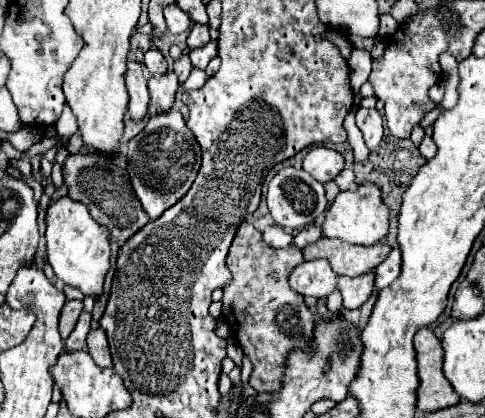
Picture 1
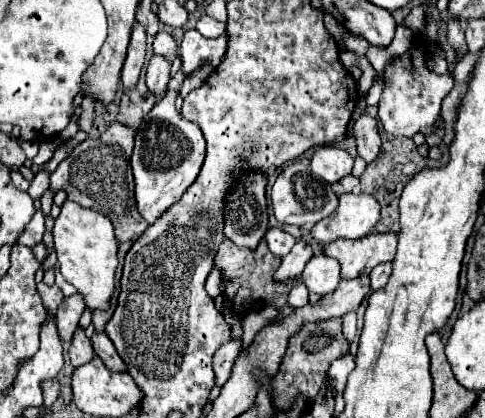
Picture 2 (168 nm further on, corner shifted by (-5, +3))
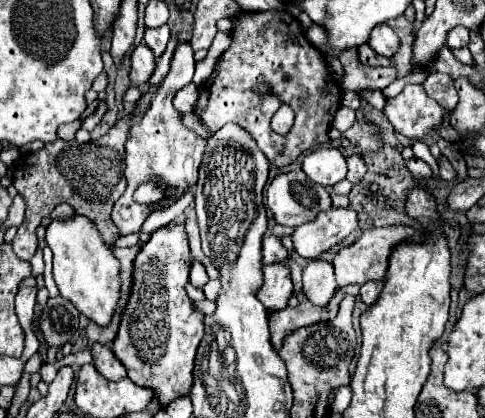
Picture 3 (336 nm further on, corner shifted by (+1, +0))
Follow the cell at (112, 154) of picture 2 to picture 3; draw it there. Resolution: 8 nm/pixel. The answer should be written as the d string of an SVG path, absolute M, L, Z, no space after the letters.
M149 86L145 90L145 94L133 104L133 108L123 114L105 136L91 140L87 144L79 144L77 140L57 140L53 144L45 144L39 152L33 154L23 154L17 162L15 162L15 178L13 184L19 190L19 194L25 198L25 220L17 230L17 236L13 238L11 246L13 252L21 258L21 260L31 260L31 256L37 252L37 236L35 236L35 228L41 224L43 216L49 216L51 210L61 204L67 202L75 208L77 214L85 214L87 218L95 220L97 228L101 230L101 236L105 240L105 244L109 248L115 246L117 238L119 238L119 228L113 224L111 220L111 208L113 204L119 200L119 196L125 192L125 176L123 176L123 168L125 168L125 140L129 134L129 128L133 124L133 120L141 118L143 112L149 108L149 100L153 98L157 86Z

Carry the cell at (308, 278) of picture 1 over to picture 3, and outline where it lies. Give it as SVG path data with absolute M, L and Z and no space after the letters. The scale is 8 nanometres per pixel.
M313 258L303 268L303 292L315 306L325 306L337 288L333 266L325 260Z

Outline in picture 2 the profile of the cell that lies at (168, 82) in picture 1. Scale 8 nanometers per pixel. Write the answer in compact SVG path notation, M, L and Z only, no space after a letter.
M153 55L153 57L149 59L147 71L145 71L145 83L147 83L147 87L149 87L151 93L163 95L163 93L167 91L169 69L171 69L171 63L169 63L165 57Z

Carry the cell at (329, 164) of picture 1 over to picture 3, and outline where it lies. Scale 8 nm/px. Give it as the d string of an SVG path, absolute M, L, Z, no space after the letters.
M319 148L305 156L303 172L321 186L335 186L347 176L347 162L335 148Z

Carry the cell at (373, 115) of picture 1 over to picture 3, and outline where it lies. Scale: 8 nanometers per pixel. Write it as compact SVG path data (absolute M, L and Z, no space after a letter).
M349 156L347 158L347 164L349 164L349 172L347 172L347 178L353 182L353 184L357 184L357 182L361 182L363 180L363 176L365 176L365 160L361 158L361 156Z

